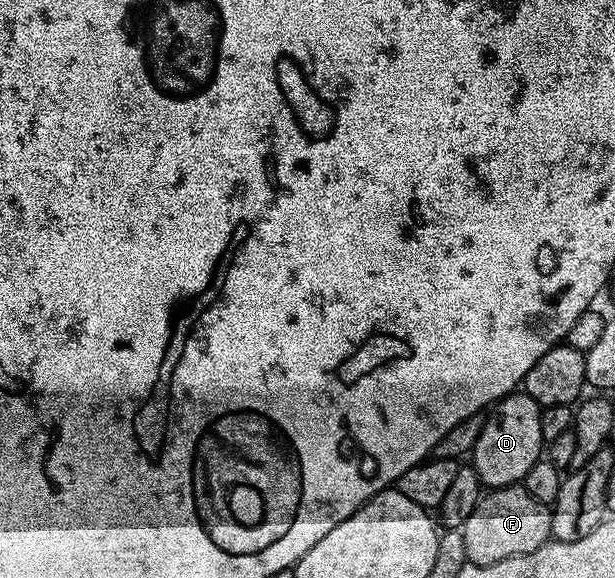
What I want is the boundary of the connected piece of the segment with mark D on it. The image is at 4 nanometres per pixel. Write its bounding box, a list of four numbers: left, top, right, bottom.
[470,391,545,487]

